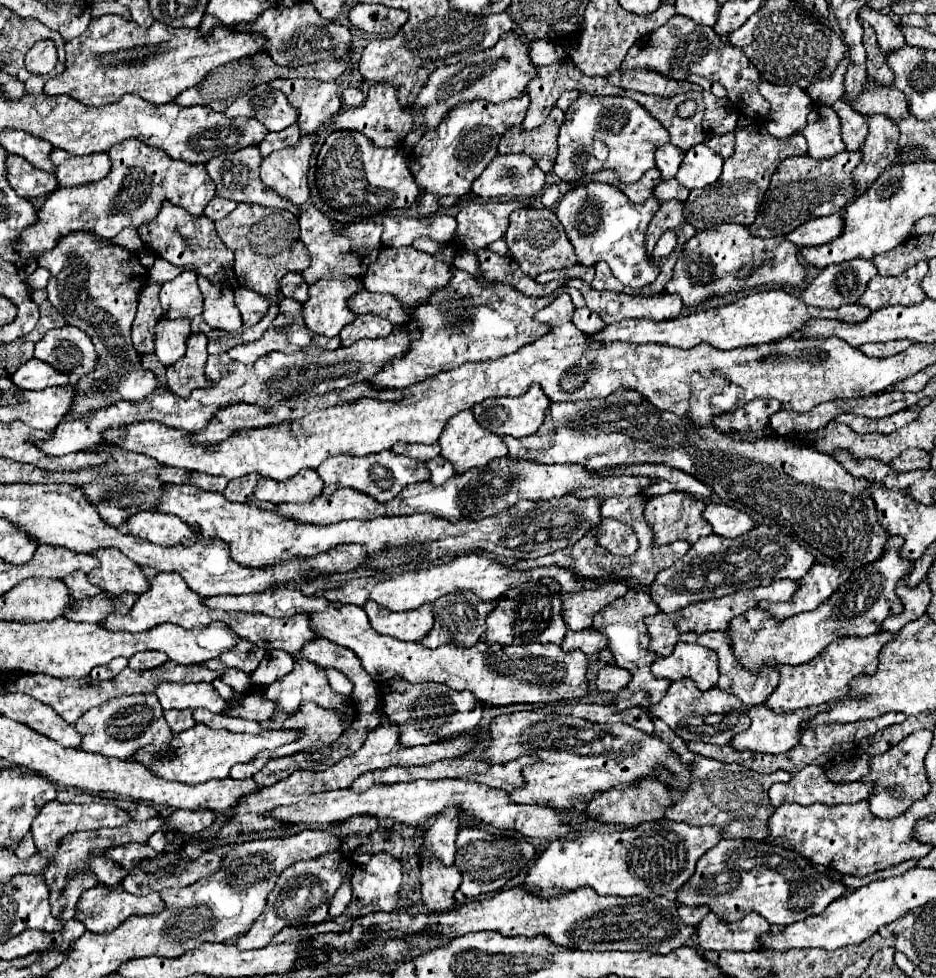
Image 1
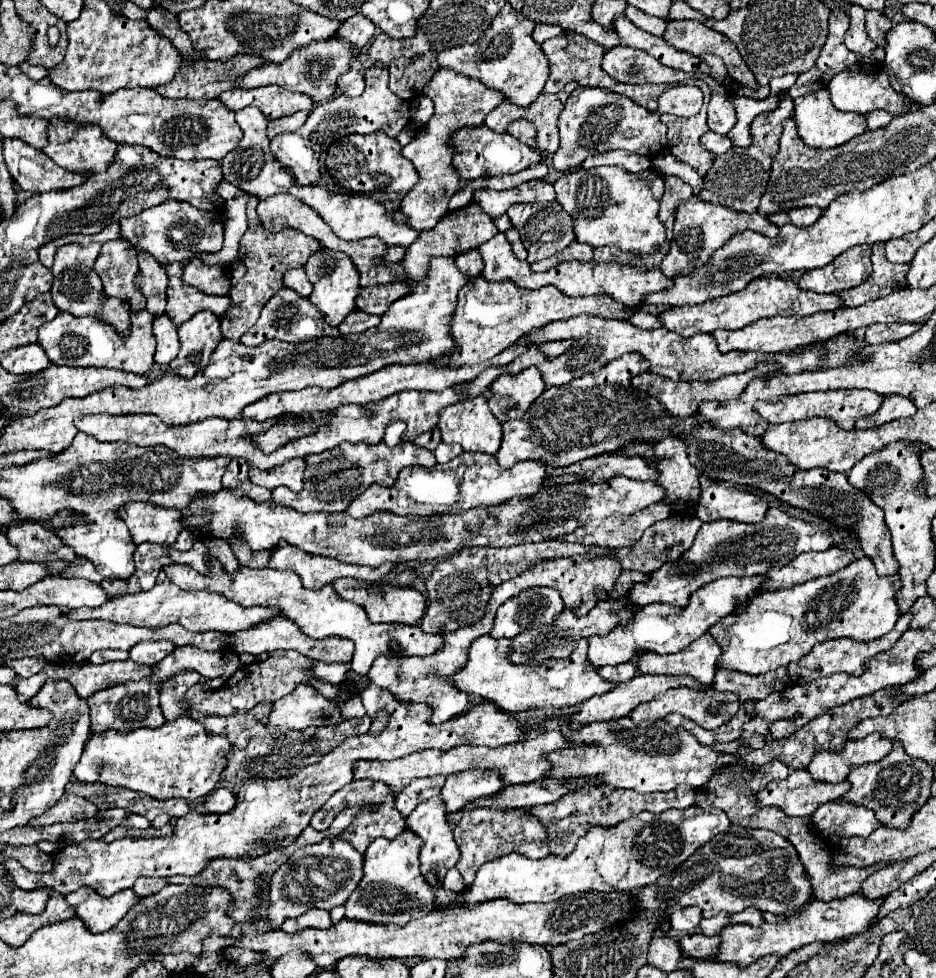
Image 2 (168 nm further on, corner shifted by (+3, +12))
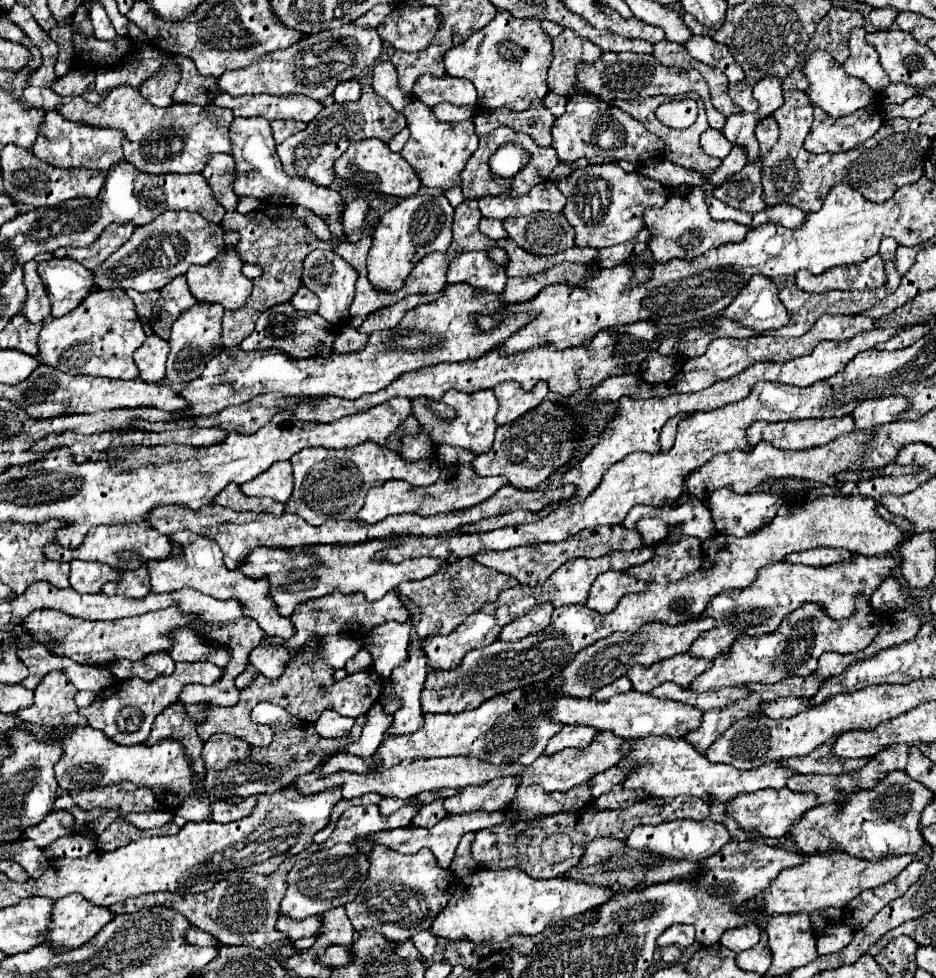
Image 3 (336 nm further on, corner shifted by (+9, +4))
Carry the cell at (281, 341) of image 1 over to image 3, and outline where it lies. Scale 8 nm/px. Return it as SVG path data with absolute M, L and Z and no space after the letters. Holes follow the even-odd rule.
M282 302L276 304L274 308L268 308L258 318L254 332L246 340L242 340L240 348L242 350L278 348L292 358L308 358L314 356L314 352L318 352L322 344L332 344L332 340L328 340L330 336L332 336L332 324L326 322L322 316L318 316L316 312L298 312L296 308L292 308L290 302Z

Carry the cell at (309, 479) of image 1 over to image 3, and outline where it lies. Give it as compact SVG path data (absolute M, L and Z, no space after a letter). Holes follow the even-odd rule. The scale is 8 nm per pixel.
M290 462L272 464L266 472L242 484L242 492L246 496L258 496L258 498L268 496L284 504L292 494L292 464Z

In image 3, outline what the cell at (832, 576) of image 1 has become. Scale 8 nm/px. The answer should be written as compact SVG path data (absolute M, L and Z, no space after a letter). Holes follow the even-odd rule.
M814 548L814 550L790 554L790 556L786 556L786 560L790 560L790 564L804 564L804 566L818 568L818 566L838 564L838 560L850 560L850 556L852 554L842 548Z

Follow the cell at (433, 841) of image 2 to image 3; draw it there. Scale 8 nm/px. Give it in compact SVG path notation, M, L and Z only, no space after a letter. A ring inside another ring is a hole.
M438 798L438 800L422 806L420 812L412 818L412 824L414 824L414 826L422 826L422 828L432 828L432 826L434 826L436 822L440 822L444 816L446 816L446 810L444 810L444 806L442 806L442 800Z

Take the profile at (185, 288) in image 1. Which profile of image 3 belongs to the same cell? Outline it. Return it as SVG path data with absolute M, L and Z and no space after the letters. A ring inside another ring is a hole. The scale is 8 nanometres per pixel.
M226 248L222 250L210 264L206 266L196 266L192 264L186 272L186 278L188 278L188 286L190 286L190 292L194 294L194 298L198 298L200 302L216 302L216 304L222 304L224 308L228 310L236 310L240 308L248 296L250 296L250 290L252 290L252 282L250 278L244 278L240 268L242 268L242 260L240 256L232 250L232 248Z

